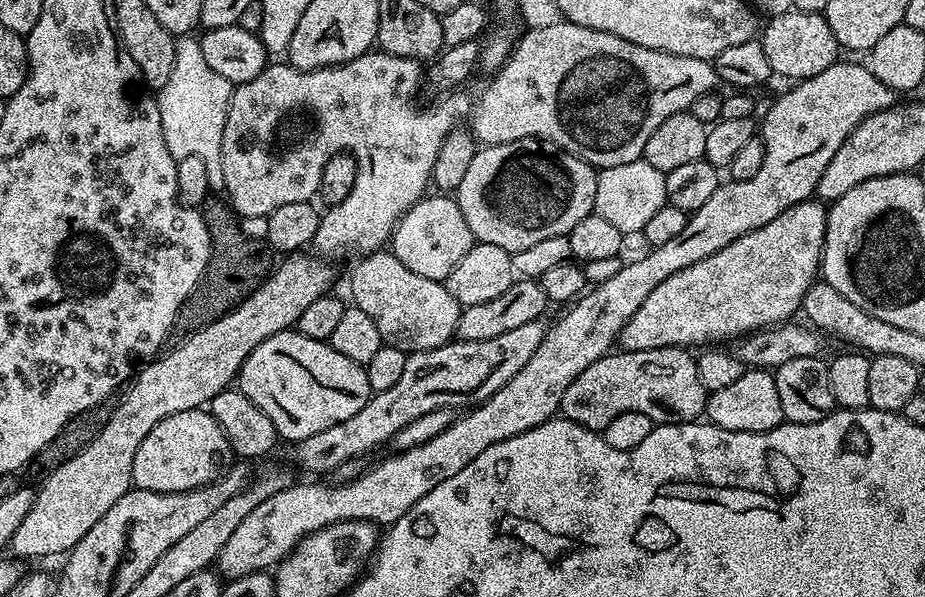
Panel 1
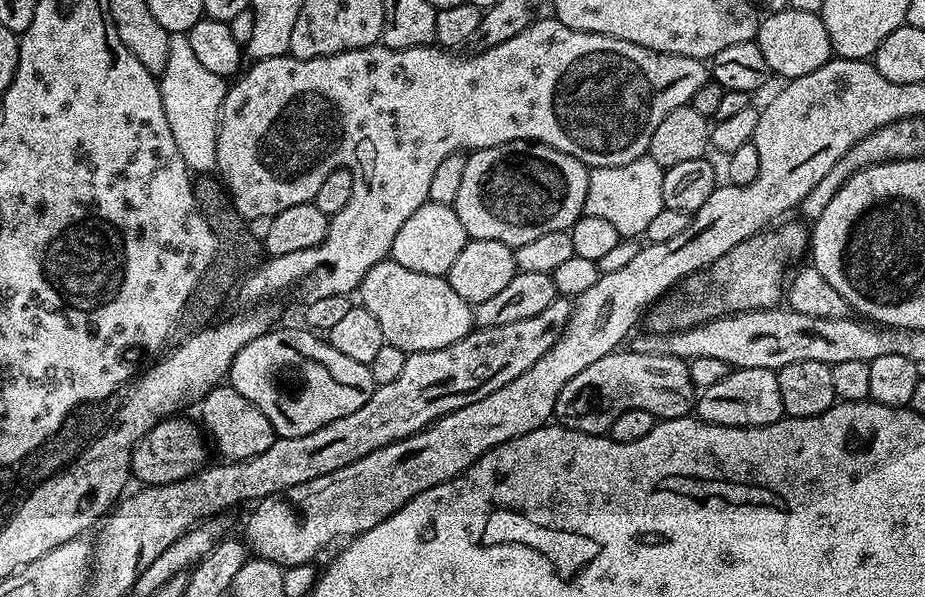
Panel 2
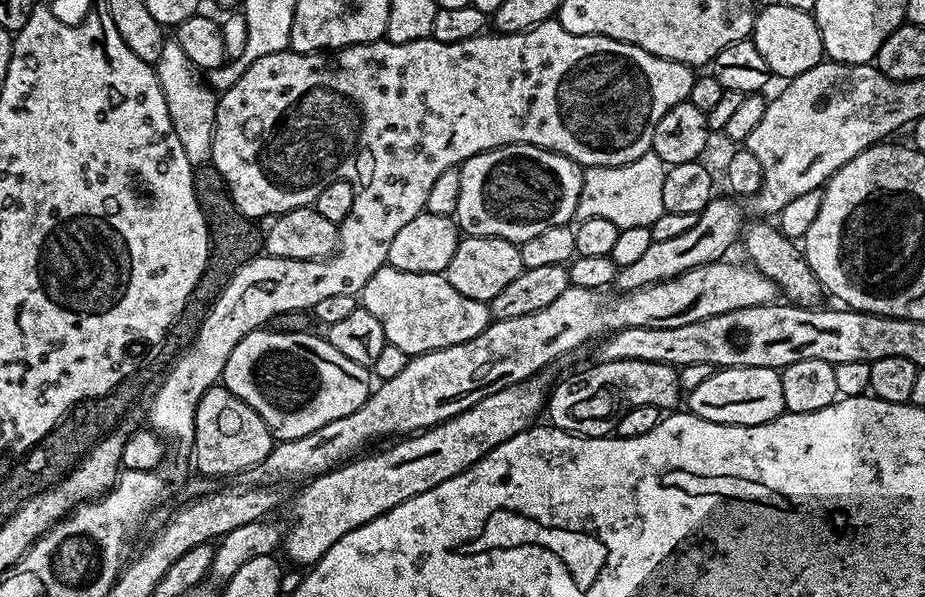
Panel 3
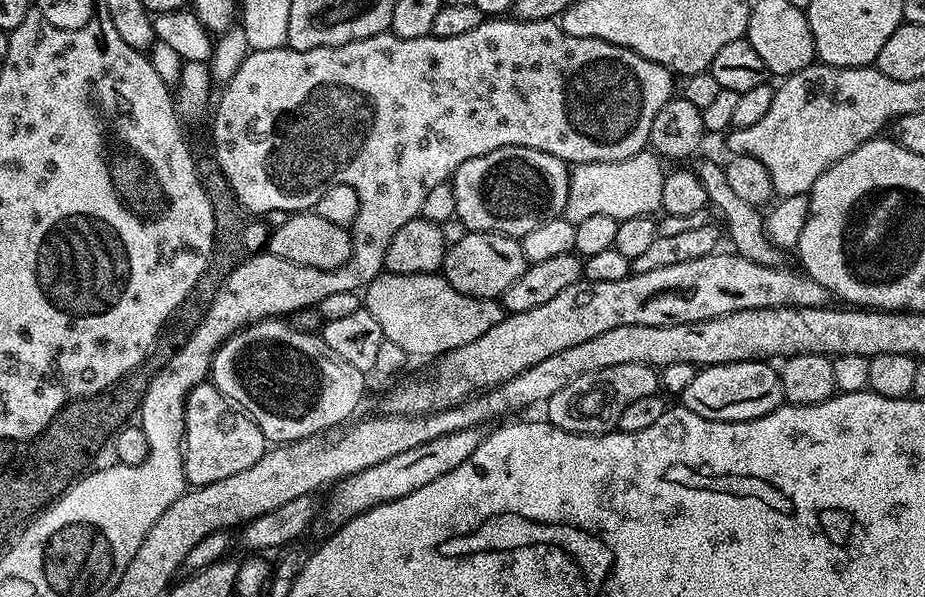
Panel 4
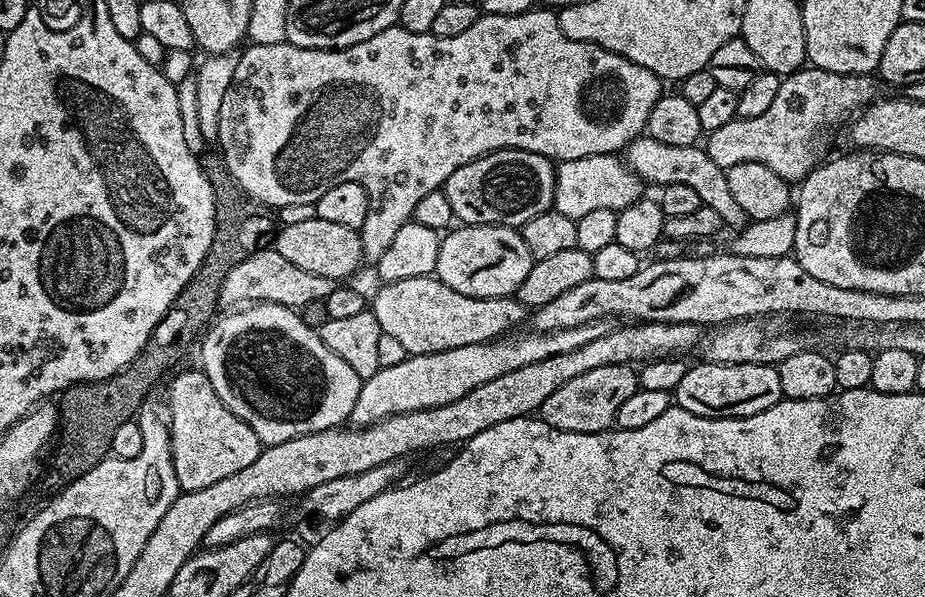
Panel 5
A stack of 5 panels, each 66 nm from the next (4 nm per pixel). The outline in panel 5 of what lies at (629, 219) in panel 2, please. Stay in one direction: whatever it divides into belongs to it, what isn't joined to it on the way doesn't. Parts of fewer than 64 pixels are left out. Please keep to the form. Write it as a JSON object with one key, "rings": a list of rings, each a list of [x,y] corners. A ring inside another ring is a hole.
{"rings":[[[594,154],[586,158],[561,160],[555,165],[556,185],[552,203],[555,211],[566,214],[566,218],[580,220],[594,210],[620,212],[626,206],[638,202],[644,195],[645,185],[634,170],[628,168],[619,155]]]}

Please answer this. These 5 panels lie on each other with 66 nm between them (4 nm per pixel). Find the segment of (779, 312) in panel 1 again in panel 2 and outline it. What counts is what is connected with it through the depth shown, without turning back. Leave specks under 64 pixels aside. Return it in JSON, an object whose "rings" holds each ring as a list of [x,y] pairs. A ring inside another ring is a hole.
{"rings":[[[788,222],[777,223],[774,230],[746,238],[746,242],[738,242],[734,250],[718,258],[718,262],[714,262],[706,270],[705,276],[708,277],[705,280],[696,278],[691,281],[693,296],[689,300],[680,300],[677,304],[661,303],[655,307],[647,317],[648,324],[652,327],[649,329],[656,334],[667,334],[692,328],[705,320],[715,320],[718,316],[727,316],[733,312],[753,312],[777,307],[786,292],[784,264],[794,263],[810,248],[810,232],[803,223],[784,223]]]}

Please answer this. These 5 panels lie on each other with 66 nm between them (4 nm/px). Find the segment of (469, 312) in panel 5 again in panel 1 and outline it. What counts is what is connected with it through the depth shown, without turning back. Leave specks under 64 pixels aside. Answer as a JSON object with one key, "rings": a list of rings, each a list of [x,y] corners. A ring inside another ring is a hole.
{"rings":[[[390,250],[367,253],[361,260],[364,261],[352,272],[353,301],[355,307],[374,318],[385,345],[411,354],[440,348],[456,336],[462,305],[452,297],[447,283],[406,270]]]}

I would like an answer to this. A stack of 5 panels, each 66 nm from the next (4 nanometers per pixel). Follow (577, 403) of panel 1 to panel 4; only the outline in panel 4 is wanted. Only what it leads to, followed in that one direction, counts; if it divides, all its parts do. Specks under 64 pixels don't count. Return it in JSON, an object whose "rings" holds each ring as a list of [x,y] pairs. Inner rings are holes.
{"rings":[[[651,364],[610,366],[606,370],[598,370],[595,374],[582,374],[582,378],[574,378],[570,386],[562,386],[562,390],[558,390],[558,394],[554,394],[546,402],[546,419],[555,428],[567,432],[601,436],[602,433],[616,428],[618,418],[622,418],[622,410],[626,410],[630,402],[655,396],[659,388],[660,374]]]}

